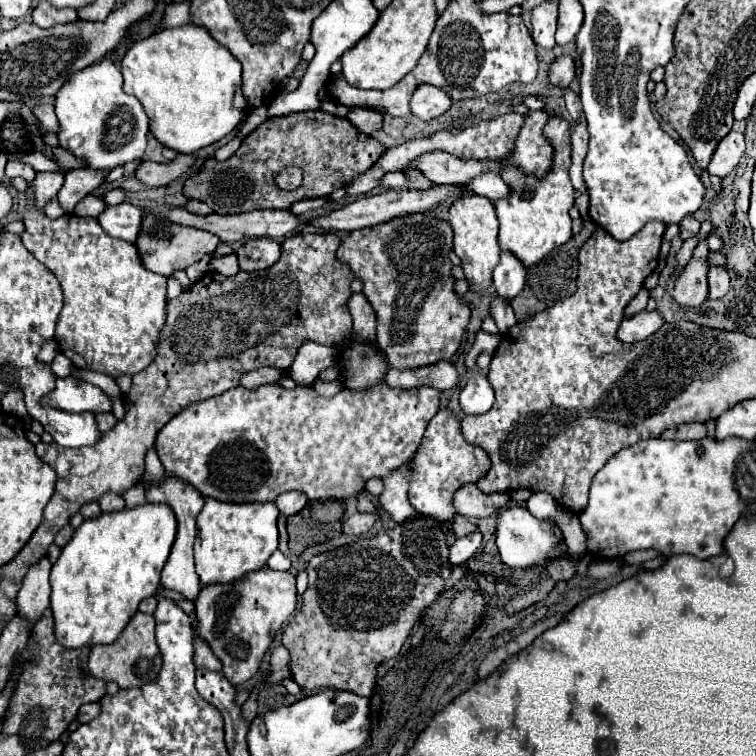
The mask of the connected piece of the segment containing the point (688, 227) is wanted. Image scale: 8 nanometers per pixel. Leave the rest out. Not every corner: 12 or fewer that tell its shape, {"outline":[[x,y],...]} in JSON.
{"outline":[[694,216],[680,222],[682,240],[696,236],[700,222]]}

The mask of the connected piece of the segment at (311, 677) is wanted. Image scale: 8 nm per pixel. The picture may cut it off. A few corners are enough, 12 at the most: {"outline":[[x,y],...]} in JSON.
{"outline":[[430,518],[318,554],[300,688],[372,696],[452,574]]}

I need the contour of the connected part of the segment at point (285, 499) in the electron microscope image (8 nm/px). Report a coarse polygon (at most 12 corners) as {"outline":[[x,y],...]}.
{"outline":[[284,492],[274,502],[284,516],[308,504],[302,492]]}

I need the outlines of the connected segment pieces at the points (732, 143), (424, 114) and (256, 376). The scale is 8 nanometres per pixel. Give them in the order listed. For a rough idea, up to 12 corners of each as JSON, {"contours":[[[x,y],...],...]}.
{"contours":[[[744,134],[720,140],[708,174],[728,176],[744,154]],[[422,84],[412,114],[428,122],[448,112],[452,100],[440,88]],[[258,368],[240,378],[242,388],[278,382],[286,372]]]}

